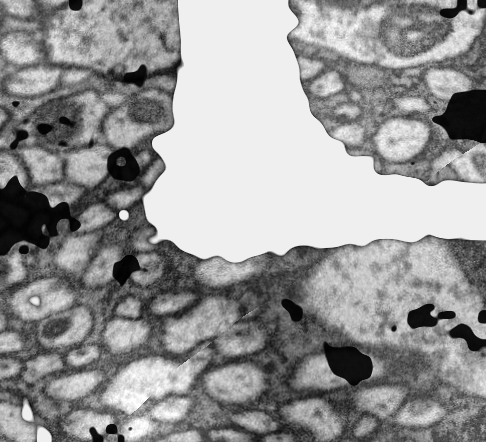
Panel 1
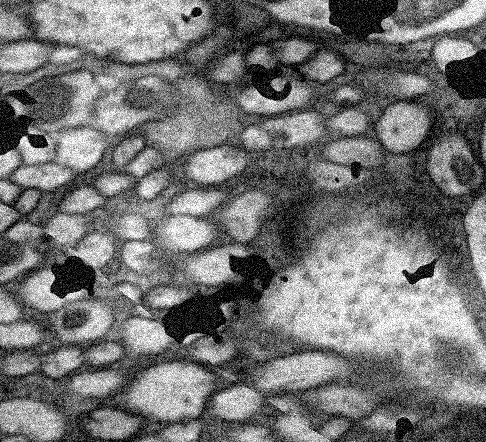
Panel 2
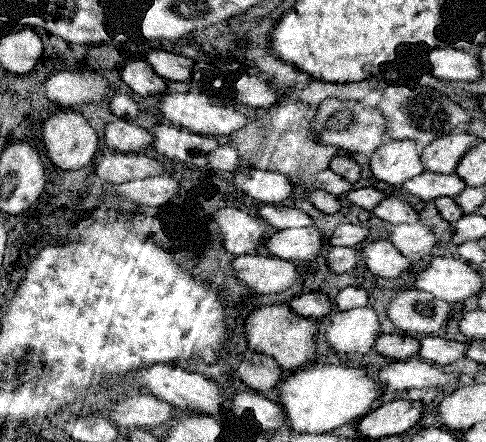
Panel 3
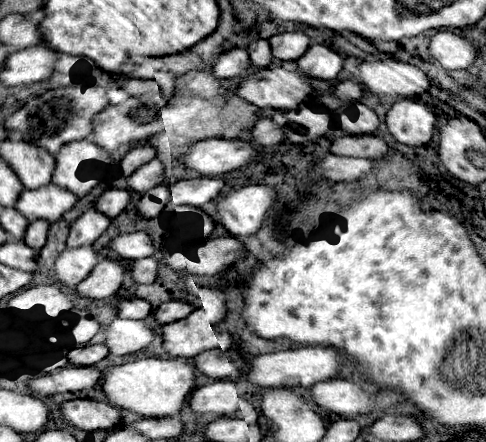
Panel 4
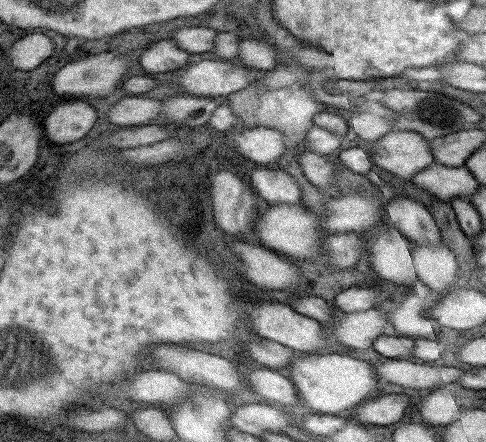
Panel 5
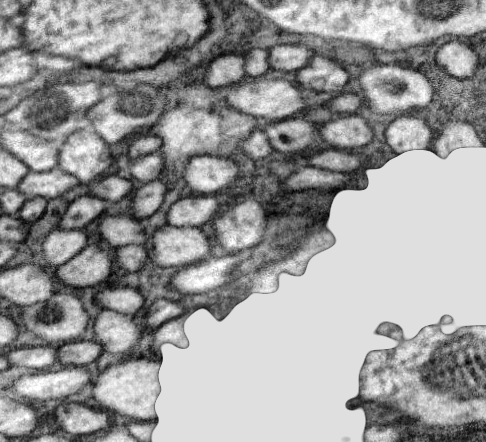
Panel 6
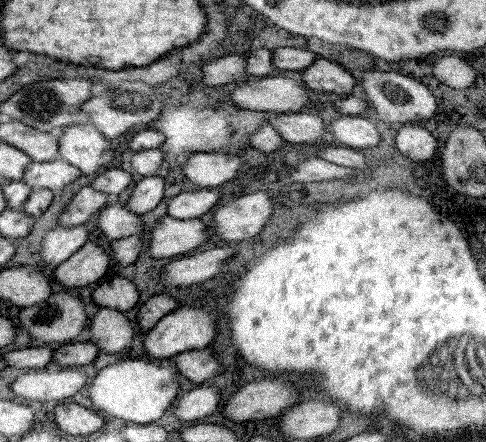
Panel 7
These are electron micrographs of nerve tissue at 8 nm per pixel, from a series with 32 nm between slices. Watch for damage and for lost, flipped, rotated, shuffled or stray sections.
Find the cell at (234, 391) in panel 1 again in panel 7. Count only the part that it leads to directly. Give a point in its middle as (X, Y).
(202, 401)

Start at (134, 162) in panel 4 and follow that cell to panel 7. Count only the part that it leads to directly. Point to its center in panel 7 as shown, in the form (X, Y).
(147, 139)

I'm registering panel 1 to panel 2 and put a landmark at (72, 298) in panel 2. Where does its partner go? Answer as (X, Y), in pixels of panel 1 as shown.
(54, 309)

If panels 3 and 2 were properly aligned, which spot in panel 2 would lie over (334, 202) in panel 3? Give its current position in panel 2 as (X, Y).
(139, 187)

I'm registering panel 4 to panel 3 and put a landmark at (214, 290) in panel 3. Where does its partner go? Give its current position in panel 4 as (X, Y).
(263, 272)

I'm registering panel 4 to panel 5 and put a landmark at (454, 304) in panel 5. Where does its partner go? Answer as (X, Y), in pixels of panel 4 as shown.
(49, 299)

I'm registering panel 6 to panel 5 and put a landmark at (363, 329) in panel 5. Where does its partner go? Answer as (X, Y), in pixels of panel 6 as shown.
(116, 331)

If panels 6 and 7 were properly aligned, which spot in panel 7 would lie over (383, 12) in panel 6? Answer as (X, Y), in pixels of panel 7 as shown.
(385, 23)

